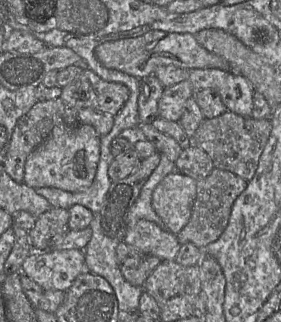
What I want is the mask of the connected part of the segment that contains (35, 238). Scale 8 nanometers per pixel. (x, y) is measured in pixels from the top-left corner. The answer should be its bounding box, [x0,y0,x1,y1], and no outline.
[28,207,69,251]

